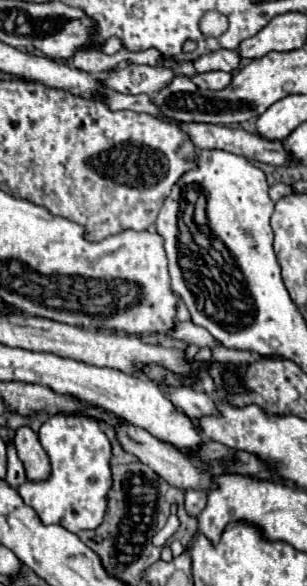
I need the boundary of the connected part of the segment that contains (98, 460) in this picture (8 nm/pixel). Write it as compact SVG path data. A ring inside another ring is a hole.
M49 416L41 430L39 440L45 448L45 452L51 458L51 476L45 482L25 482L17 488L23 502L35 510L39 520L43 524L59 524L69 532L79 532L85 528L95 530L103 522L103 514L107 508L107 492L111 490L111 470L109 470L109 458L111 458L111 442L99 428L95 420L89 418L75 418L75 416Z

